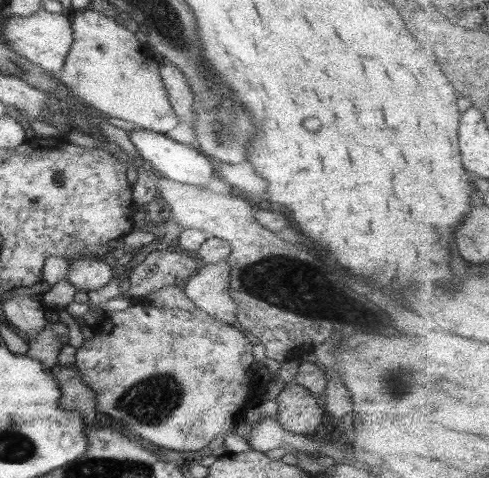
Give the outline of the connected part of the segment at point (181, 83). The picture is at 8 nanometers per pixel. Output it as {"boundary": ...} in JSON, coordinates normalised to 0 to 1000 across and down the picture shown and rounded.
{"boundary":[[[325,132],[323,144],[354,234],[366,253],[378,255],[384,266],[391,266],[397,238],[391,236],[393,201],[387,176],[378,172],[374,155],[354,134]]]}

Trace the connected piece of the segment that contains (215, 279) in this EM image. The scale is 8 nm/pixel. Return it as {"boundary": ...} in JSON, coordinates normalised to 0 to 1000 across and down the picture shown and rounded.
{"boundary":[[[462,546],[419,554],[374,590],[370,607],[401,644],[448,676],[474,680],[483,672],[479,632],[466,617]]]}

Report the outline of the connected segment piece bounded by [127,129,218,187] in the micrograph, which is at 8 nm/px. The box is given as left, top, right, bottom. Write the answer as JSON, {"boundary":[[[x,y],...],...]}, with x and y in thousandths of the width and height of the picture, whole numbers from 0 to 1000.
{"boundary":[[[290,270],[272,272],[272,276],[262,276],[260,282],[284,326],[297,339],[303,339],[321,364],[350,374],[354,381],[378,383],[393,391],[421,391],[446,366],[431,333],[407,318],[403,310],[382,308],[376,297],[362,297],[346,285]]]}

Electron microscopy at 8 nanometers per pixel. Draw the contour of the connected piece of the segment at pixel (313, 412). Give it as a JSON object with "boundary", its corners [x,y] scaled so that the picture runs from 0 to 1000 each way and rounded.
{"boundary":[[[601,799],[583,801],[566,831],[566,866],[562,879],[583,904],[624,908],[640,904],[644,891],[656,883],[658,851],[644,843],[644,831],[628,814]]]}

